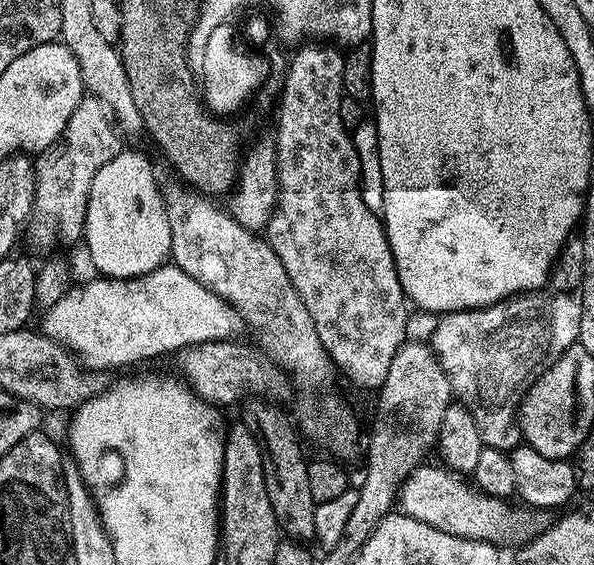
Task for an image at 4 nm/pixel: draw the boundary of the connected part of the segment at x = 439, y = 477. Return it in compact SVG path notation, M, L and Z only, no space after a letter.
M422 463L406 475L397 490L396 508L411 519L419 519L419 523L427 523L427 527L435 527L435 531L443 531L447 535L455 535L472 541L502 543L514 535L514 528L519 519L515 510L508 507L506 500L498 497L487 497L476 488L464 485L460 476L454 475L448 468Z

